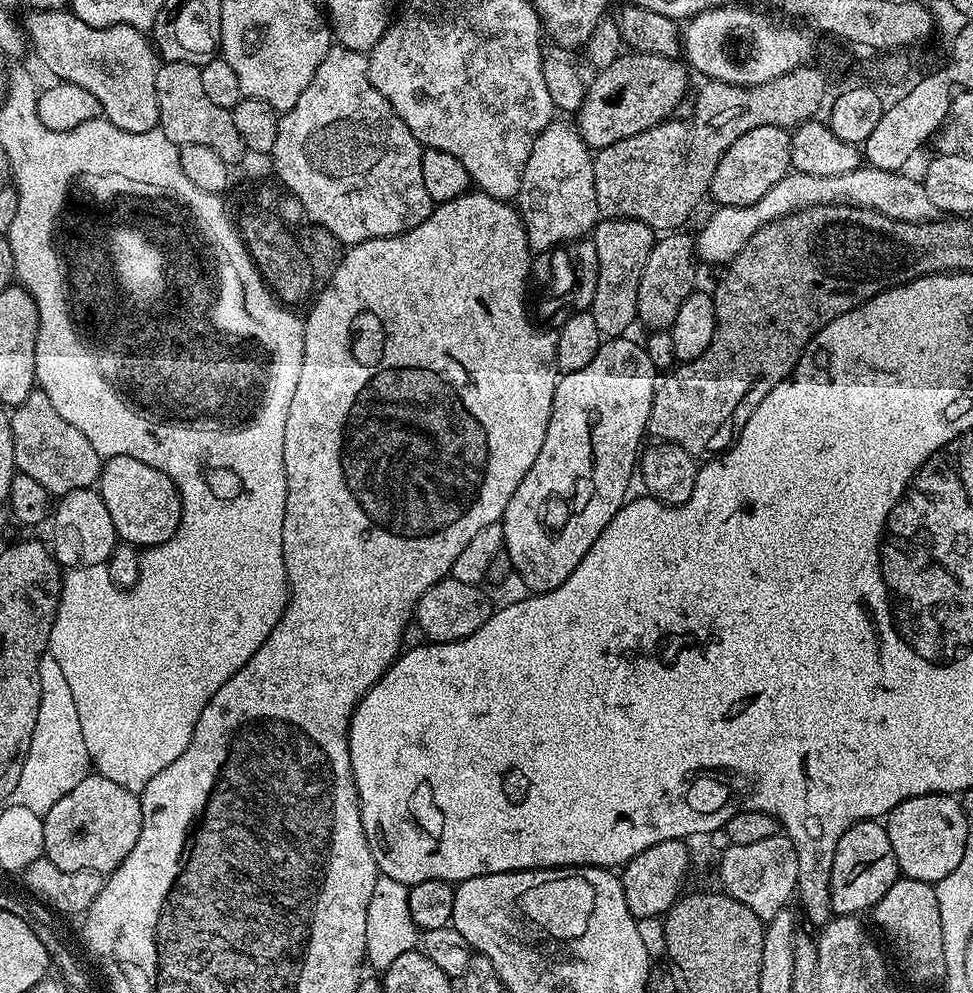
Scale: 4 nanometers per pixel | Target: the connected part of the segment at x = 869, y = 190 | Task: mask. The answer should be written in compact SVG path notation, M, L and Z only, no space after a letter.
M861 166L850 170L850 174L834 174L819 176L818 174L802 174L795 170L783 176L758 202L750 206L720 206L716 213L700 228L700 233L694 236L694 252L701 261L708 264L727 266L732 259L770 222L797 212L800 208L809 208L822 204L853 204L859 208L878 210L895 220L902 222L924 223L935 220L938 210L934 202L930 202L930 194L926 194L923 183L912 176L904 176L903 171L880 170L874 167Z

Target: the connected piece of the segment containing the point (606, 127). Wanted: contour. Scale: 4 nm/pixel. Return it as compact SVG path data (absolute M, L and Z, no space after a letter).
M628 50L595 75L592 81L587 81L584 101L574 112L574 127L589 149L599 150L664 123L683 102L690 72L671 56Z

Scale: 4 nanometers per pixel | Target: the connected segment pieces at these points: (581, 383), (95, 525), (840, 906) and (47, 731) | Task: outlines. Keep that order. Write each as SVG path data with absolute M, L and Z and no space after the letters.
M605 339L590 366L565 372L557 379L546 442L542 442L534 466L526 470L526 478L518 482L518 490L514 490L514 498L510 498L504 511L504 552L510 558L513 573L520 575L529 593L549 592L562 586L629 495L628 479L638 468L640 439L645 439L648 430L658 370L650 362L643 343L628 339Z
M83 488L59 497L52 514L53 556L63 569L105 564L118 545L119 536L114 530L107 507L97 489Z
M860 820L842 838L834 850L834 870L830 874L830 902L836 916L867 913L898 879L894 846L890 846L887 827L875 820Z
M45 654L38 662L38 686L42 686L38 722L34 722L30 750L18 778L18 786L14 786L12 791L11 803L43 814L54 806L54 802L66 798L66 794L70 794L70 790L74 790L74 786L78 786L78 782L90 774L92 760L86 750L86 741L82 738L74 694L70 694L70 685L51 654Z

